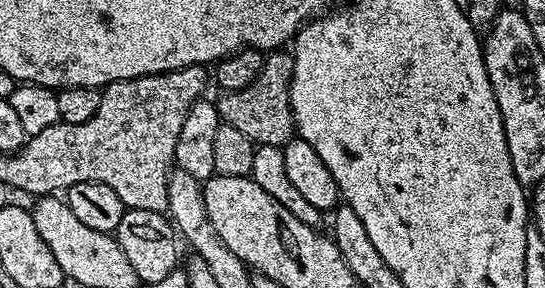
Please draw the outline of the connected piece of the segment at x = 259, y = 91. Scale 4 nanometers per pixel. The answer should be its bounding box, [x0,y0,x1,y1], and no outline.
[216,50,295,147]

